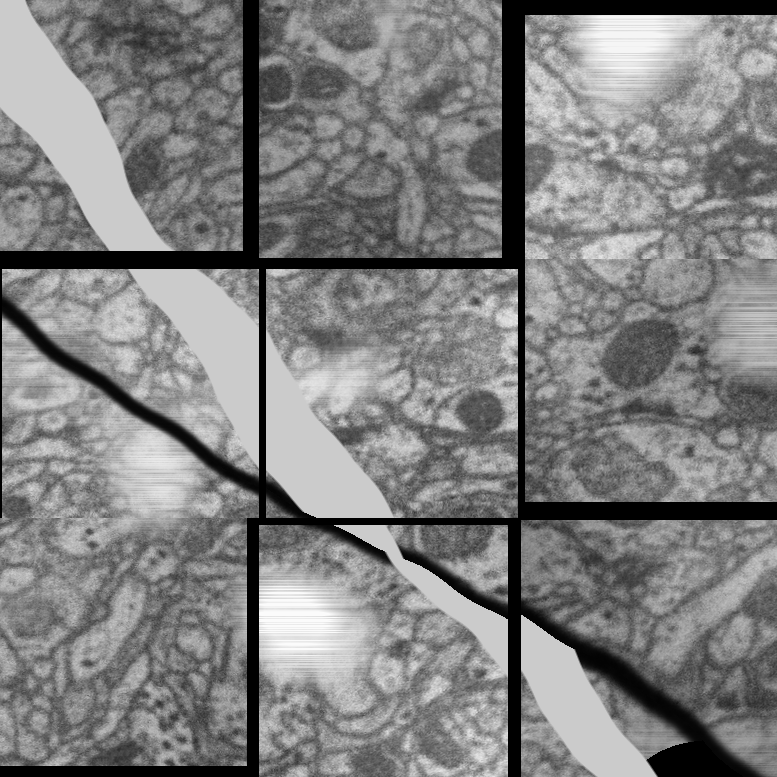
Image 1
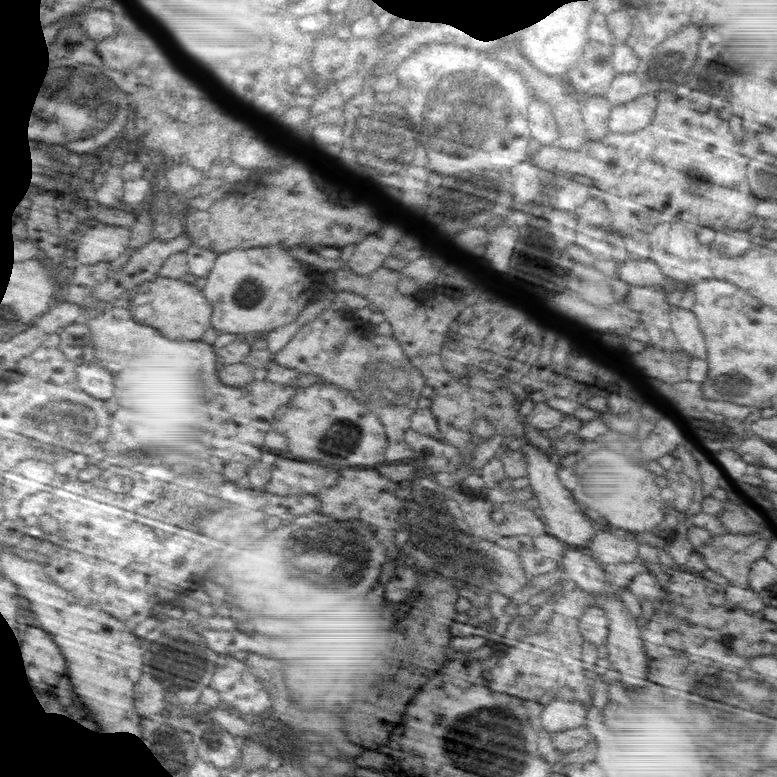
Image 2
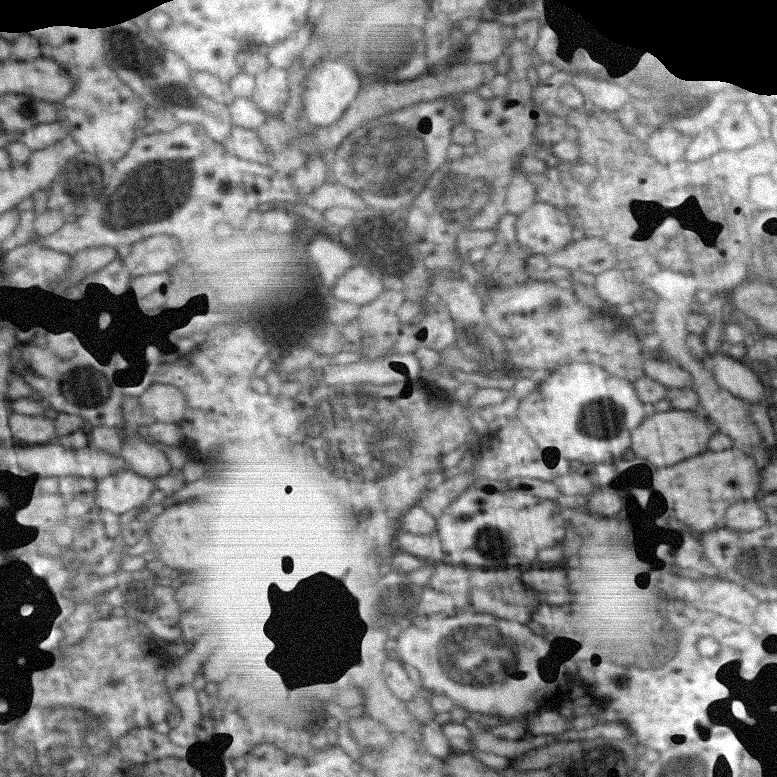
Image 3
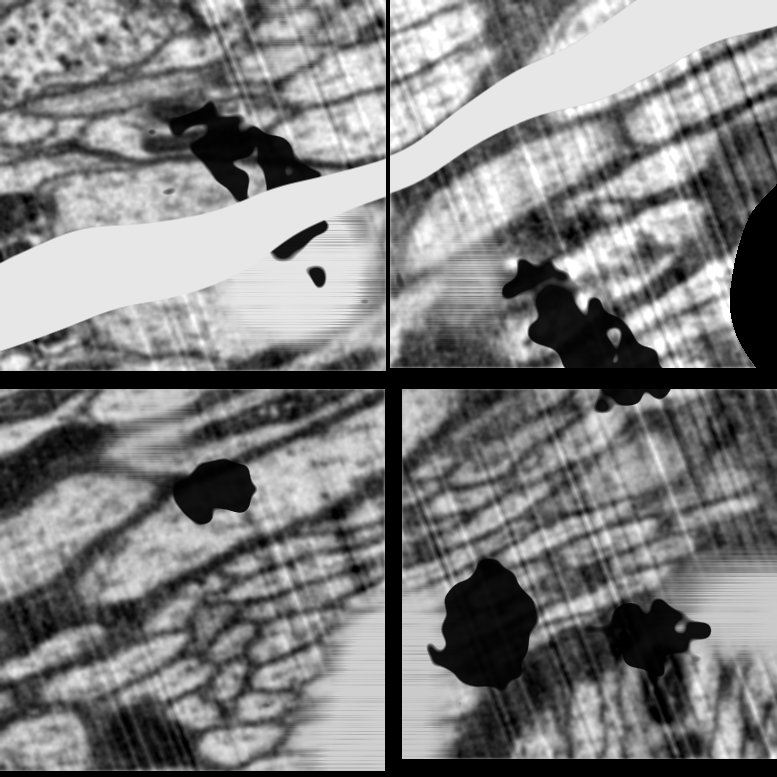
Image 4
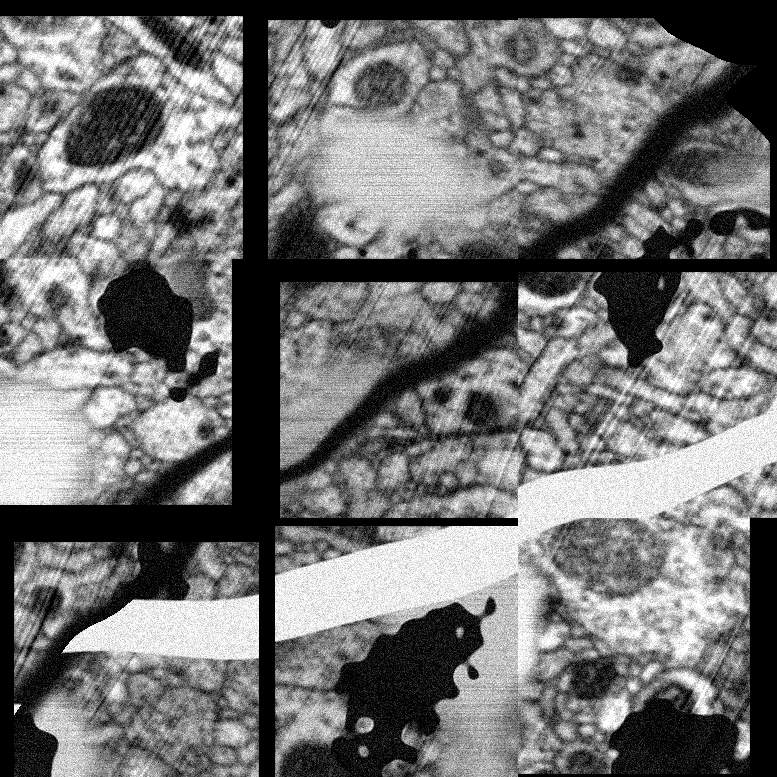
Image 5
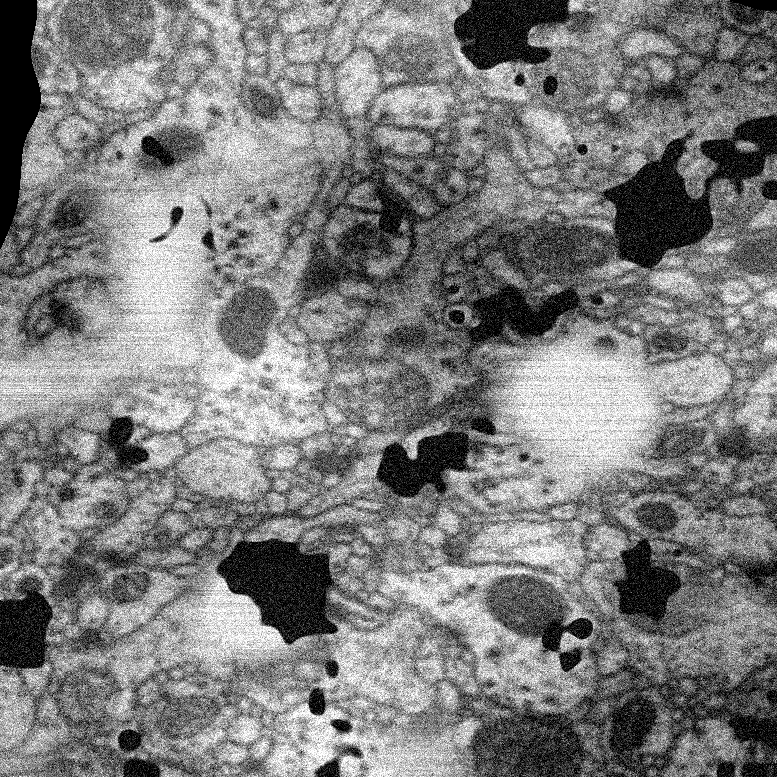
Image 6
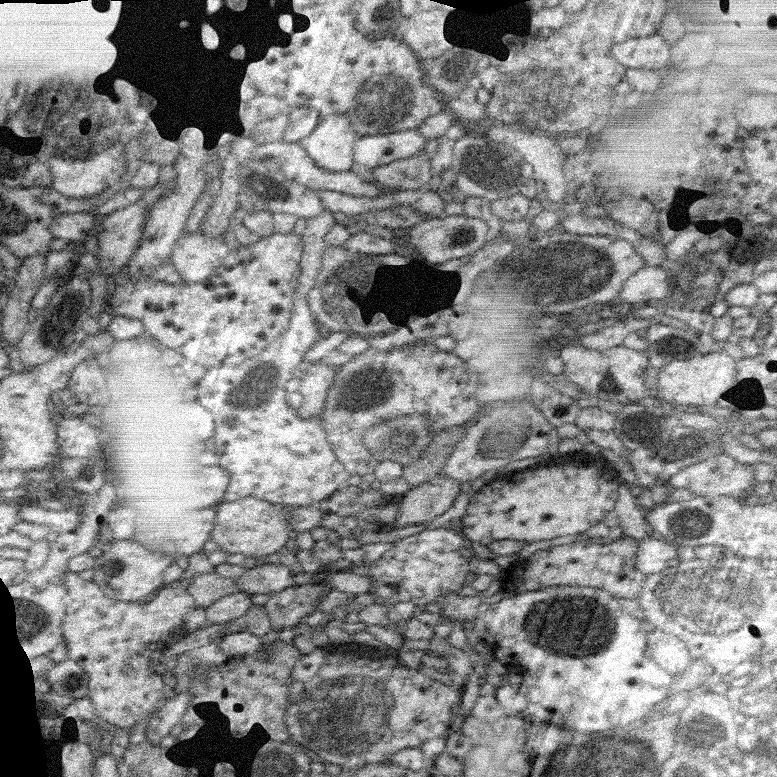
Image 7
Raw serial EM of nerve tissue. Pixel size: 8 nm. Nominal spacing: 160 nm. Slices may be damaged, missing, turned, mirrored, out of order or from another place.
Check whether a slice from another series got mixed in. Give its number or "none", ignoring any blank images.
4

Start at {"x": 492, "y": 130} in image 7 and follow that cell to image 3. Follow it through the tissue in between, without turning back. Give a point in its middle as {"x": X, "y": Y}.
{"x": 521, "y": 195}

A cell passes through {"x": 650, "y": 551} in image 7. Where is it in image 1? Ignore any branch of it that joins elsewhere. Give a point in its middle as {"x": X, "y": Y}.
{"x": 494, "y": 461}

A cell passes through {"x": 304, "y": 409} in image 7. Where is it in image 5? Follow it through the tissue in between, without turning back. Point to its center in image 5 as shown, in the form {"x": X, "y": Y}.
{"x": 338, "y": 299}

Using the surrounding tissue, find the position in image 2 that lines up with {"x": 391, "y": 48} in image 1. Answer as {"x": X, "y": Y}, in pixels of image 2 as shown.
{"x": 418, "y": 146}

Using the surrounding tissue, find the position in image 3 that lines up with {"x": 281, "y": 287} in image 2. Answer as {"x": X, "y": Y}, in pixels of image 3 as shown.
{"x": 575, "y": 409}

